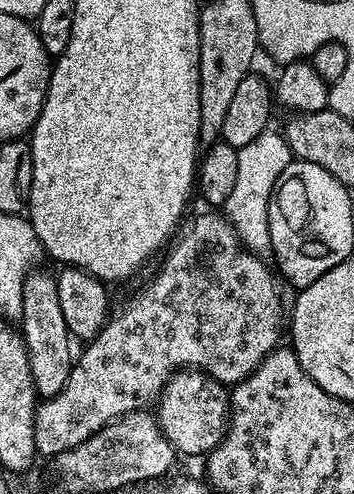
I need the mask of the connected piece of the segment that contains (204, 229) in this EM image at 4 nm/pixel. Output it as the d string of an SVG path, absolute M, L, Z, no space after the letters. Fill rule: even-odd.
M205 212L209 214L201 214L185 231L180 231L179 237L168 247L169 255L165 258L165 263L157 270L157 275L150 280L145 286L145 291L138 296L134 302L129 302L121 311L114 313L112 317L106 321L101 330L88 343L89 346L85 351L76 355L71 372L67 376L67 384L63 384L63 388L53 398L47 398L38 401L37 411L35 412L35 420L33 421L33 431L35 432L35 448L38 455L43 459L52 460L57 455L75 448L75 444L83 444L83 440L87 440L102 430L107 424L111 424L116 418L123 417L124 414L130 414L136 410L143 410L152 407L157 399L161 397L161 390L165 383L168 382L172 374L176 374L182 368L192 368L200 370L211 375L216 382L222 384L236 384L242 382L247 376L251 376L251 372L255 372L255 368L259 368L259 364L273 350L278 349L277 342L283 338L283 318L281 322L281 294L277 291L278 279L275 277L274 271L265 267L266 259L259 254L253 254L244 244L241 238L233 230L233 225L228 218L217 212Z

